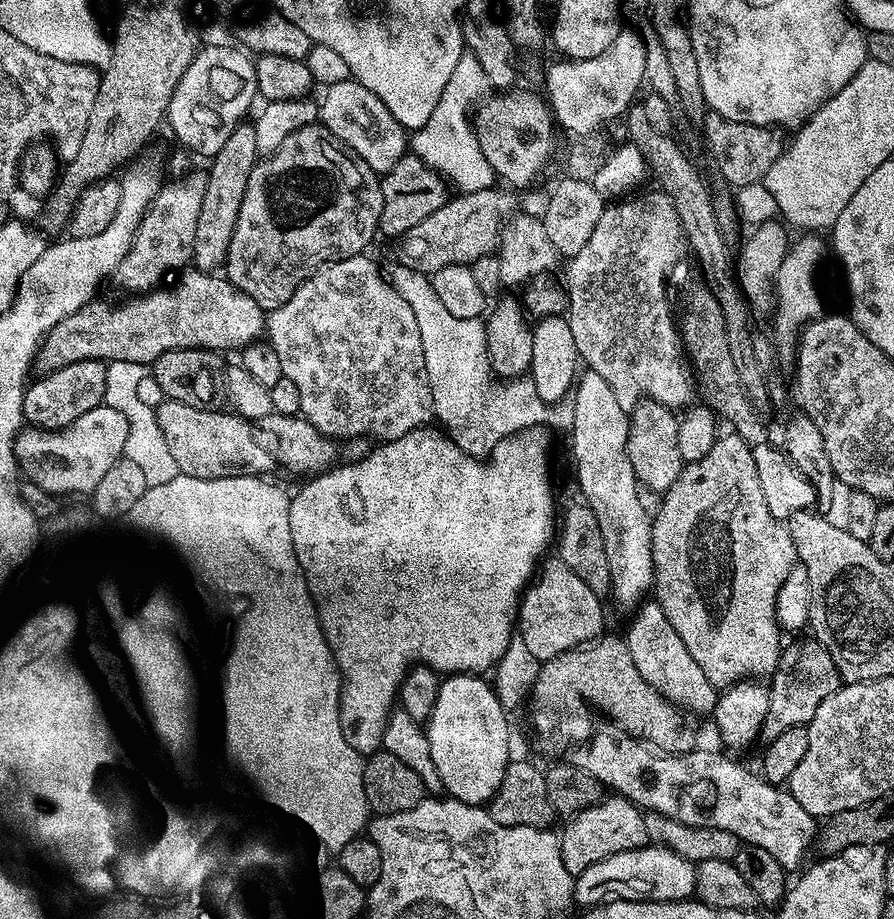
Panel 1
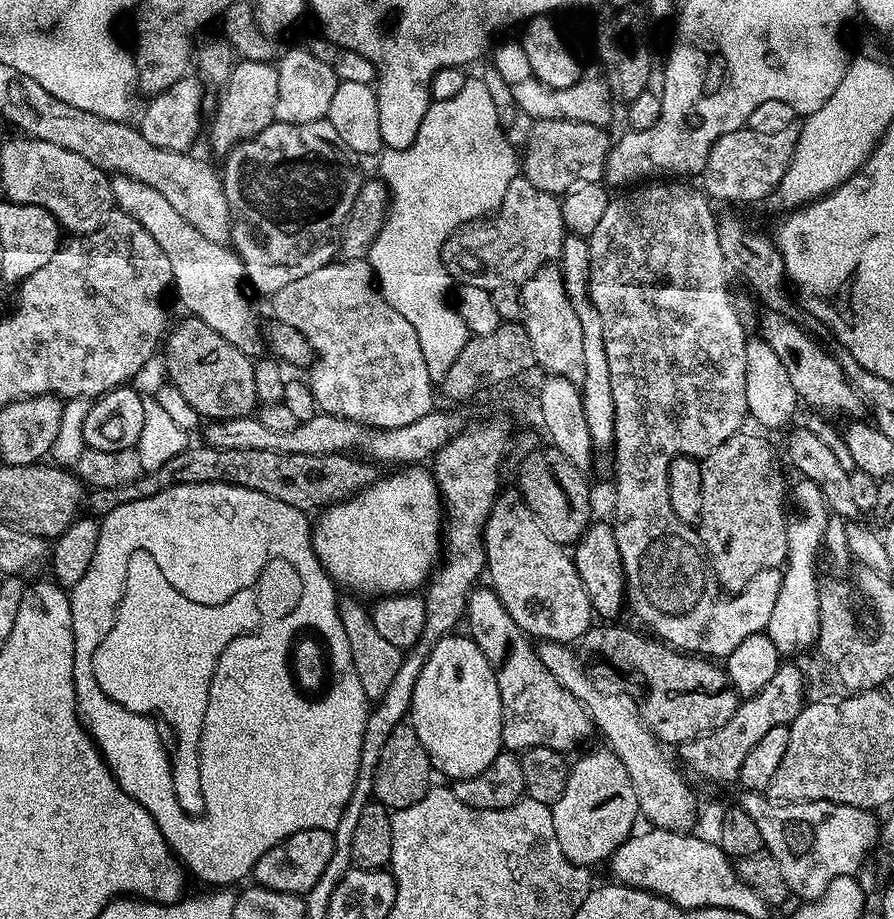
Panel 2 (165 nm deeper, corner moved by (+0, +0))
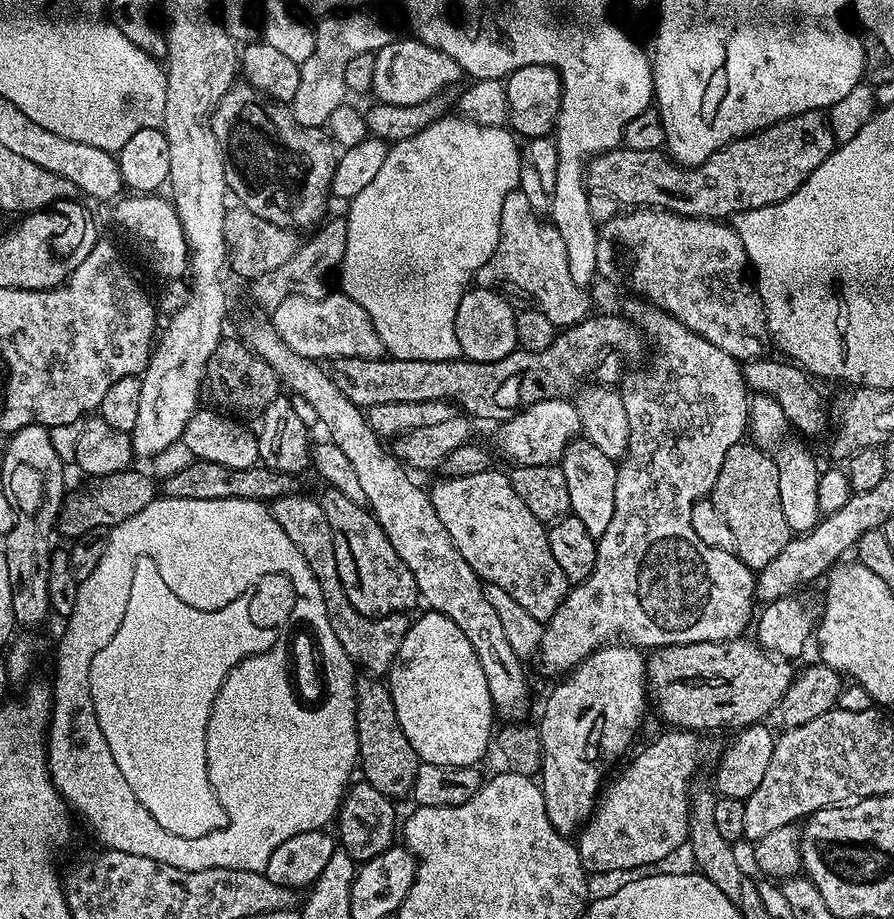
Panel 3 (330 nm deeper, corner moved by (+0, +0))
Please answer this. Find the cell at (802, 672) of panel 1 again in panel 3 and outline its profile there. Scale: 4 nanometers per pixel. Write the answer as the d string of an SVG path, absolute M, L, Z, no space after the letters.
M664 730L661 736L656 736L636 757L632 760L632 765L617 778L612 784L612 789L605 791L603 795L599 797L598 803L592 810L591 816L584 821L582 827L579 829L578 835L575 837L574 843L578 854L580 855L580 861L584 867L584 871L589 874L595 874L595 872L632 872L637 870L648 870L651 864L656 864L659 860L664 860L667 856L672 856L681 847L682 849L688 843L688 798L690 795L690 789L693 787L694 779L692 775L696 772L696 763L700 760L700 740L695 731L692 730Z

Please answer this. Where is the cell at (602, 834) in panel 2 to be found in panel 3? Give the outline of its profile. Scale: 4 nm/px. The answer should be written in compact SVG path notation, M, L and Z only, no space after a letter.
M609 642L589 653L565 676L568 677L549 694L544 704L544 717L538 720L544 755L538 783L554 830L572 834L591 816L601 795L600 768L596 765L600 756L604 760L618 759L631 746L640 728L640 719L644 716L644 696L646 700L646 656L631 643Z

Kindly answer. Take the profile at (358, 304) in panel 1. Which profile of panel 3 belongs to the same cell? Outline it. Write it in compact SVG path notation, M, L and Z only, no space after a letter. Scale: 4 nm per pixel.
M339 290L333 292L333 296L325 294L316 300L305 296L287 296L278 307L271 309L270 321L273 327L276 328L287 346L300 355L313 358L324 358L320 356L328 356L327 358L338 356L379 357L384 352L384 343L374 330L372 320L366 314L366 310L362 310L362 306L358 306L358 302L354 302L354 298L345 296Z

